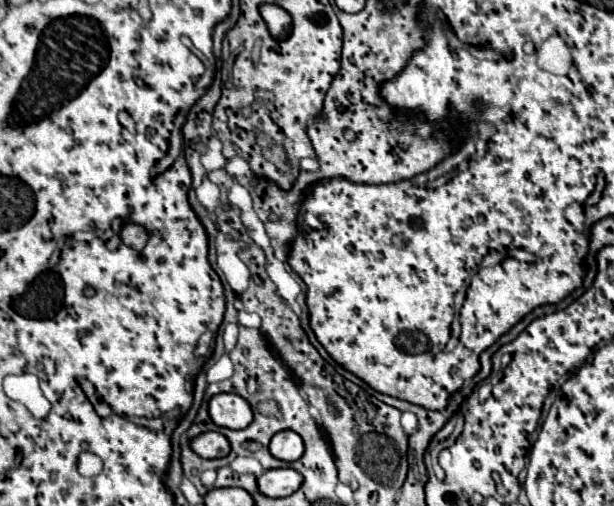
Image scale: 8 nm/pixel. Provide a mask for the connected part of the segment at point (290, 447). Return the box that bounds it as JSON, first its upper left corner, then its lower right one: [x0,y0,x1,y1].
[270,429,304,461]

